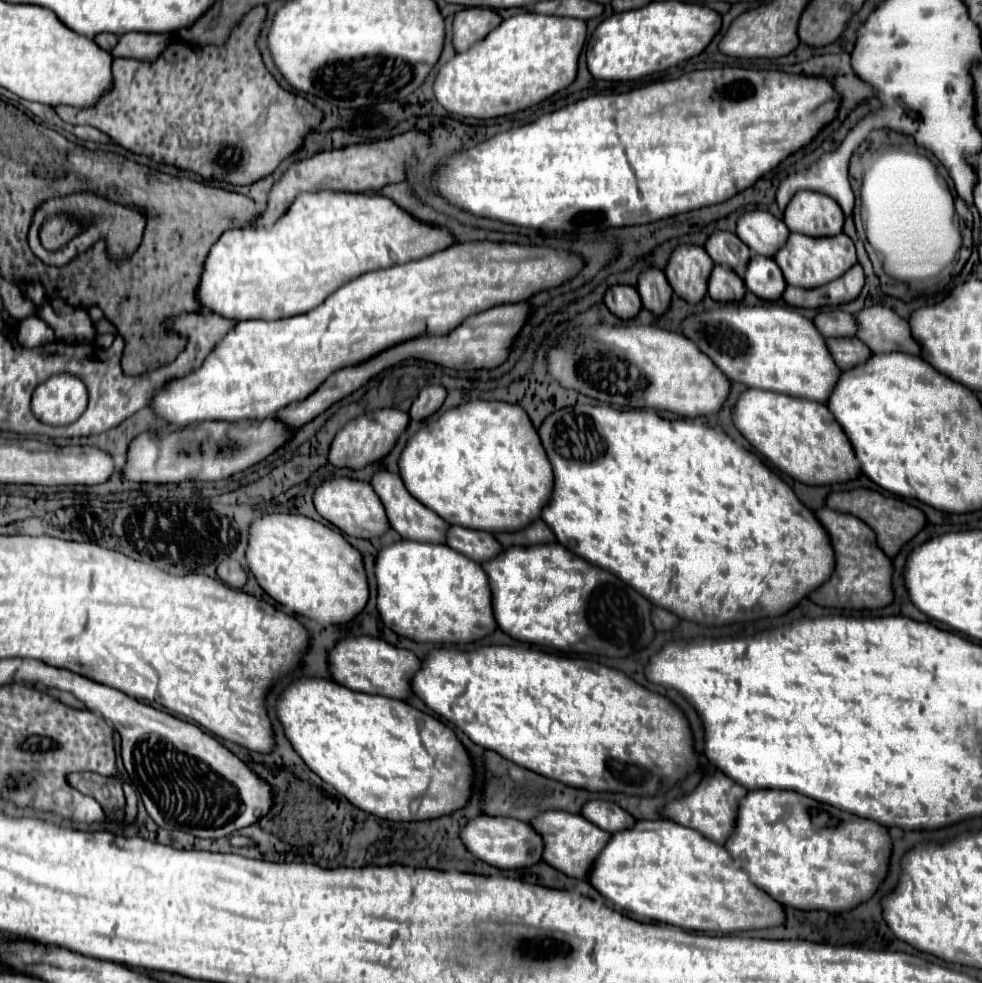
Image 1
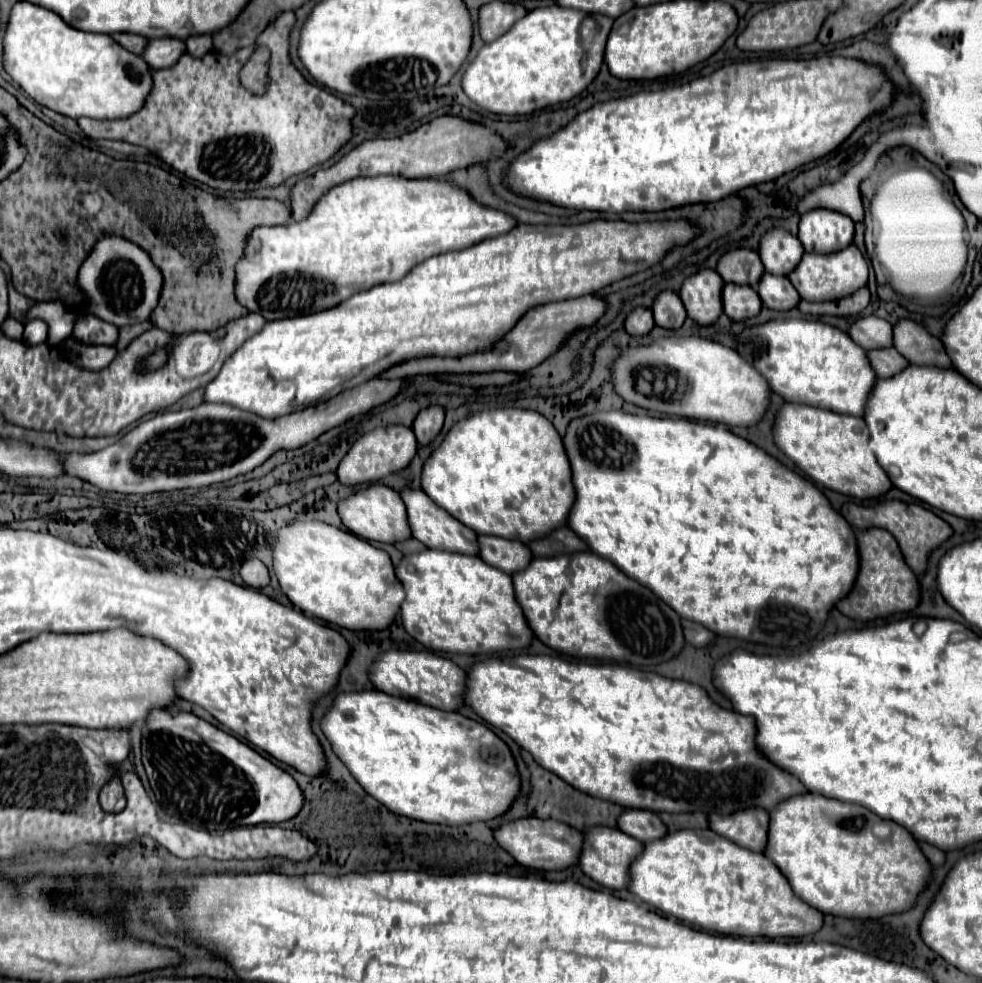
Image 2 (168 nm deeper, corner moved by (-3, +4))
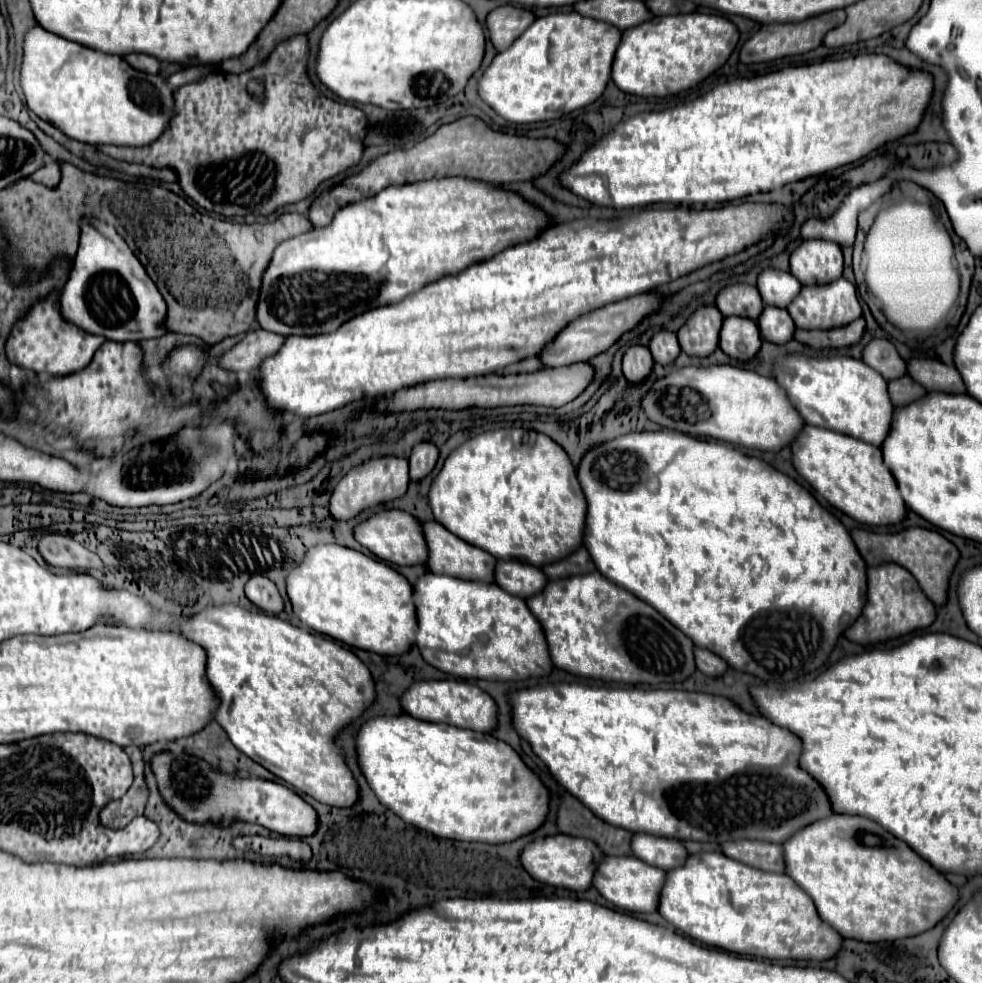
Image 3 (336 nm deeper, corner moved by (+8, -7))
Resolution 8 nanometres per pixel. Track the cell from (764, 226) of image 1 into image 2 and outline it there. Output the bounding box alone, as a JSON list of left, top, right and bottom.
[759,229,803,275]

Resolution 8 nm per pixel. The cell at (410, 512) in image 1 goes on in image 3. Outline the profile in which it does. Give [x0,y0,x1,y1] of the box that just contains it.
[422,520,494,582]

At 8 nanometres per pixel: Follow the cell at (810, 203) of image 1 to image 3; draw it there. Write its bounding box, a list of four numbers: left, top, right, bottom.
[790,240,842,282]

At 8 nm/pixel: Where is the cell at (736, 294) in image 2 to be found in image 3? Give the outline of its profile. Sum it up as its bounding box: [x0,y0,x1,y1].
[720,318,760,360]

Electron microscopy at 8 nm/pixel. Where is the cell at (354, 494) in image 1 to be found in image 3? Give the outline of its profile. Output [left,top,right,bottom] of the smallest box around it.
[354,510,426,566]

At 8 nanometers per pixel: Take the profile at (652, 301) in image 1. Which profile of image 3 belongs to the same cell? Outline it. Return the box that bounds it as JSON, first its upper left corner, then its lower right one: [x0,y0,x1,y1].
[648,330,680,364]

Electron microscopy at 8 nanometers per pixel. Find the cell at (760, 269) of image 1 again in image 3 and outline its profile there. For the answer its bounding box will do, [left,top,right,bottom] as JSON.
[758,304,794,344]

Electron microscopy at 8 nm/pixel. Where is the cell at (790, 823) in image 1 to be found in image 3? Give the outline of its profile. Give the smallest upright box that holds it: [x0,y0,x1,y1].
[782,814,958,942]

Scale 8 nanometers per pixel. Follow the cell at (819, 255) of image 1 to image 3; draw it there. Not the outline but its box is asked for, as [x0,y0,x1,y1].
[788,276,862,330]

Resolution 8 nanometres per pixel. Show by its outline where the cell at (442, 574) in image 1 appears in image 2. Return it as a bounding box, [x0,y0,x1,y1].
[395,549,535,655]

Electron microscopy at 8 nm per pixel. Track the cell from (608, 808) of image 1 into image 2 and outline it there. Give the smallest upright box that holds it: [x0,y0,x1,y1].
[617,809,667,843]

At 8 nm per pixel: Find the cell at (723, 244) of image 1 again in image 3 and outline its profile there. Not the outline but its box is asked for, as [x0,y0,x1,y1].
[716,282,764,320]

